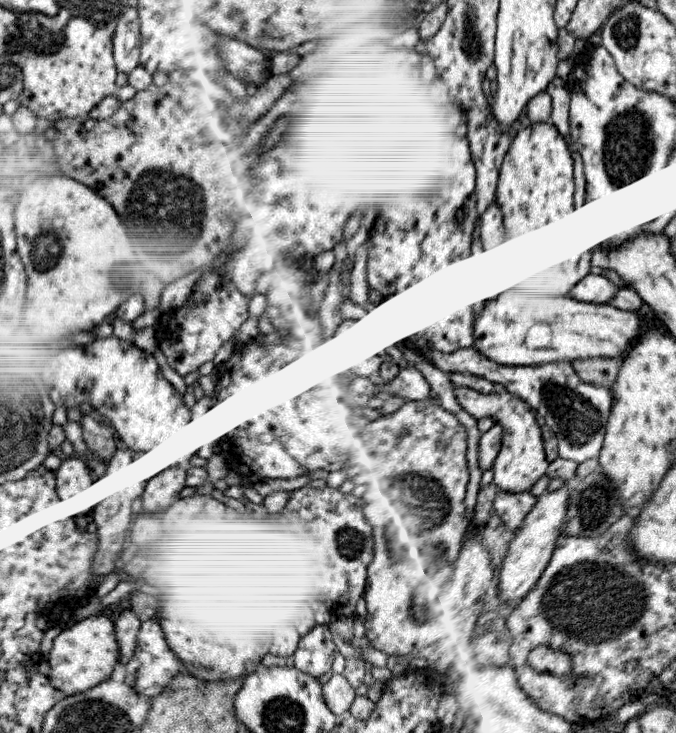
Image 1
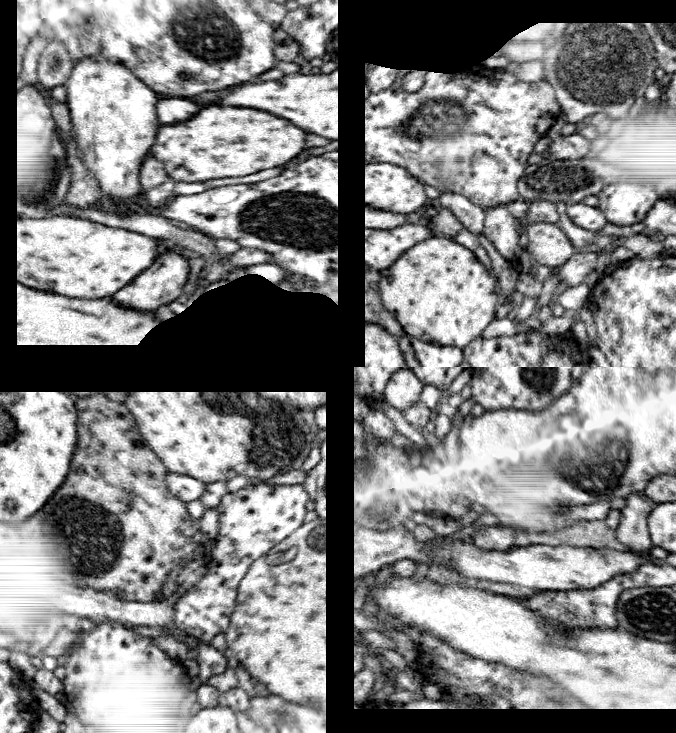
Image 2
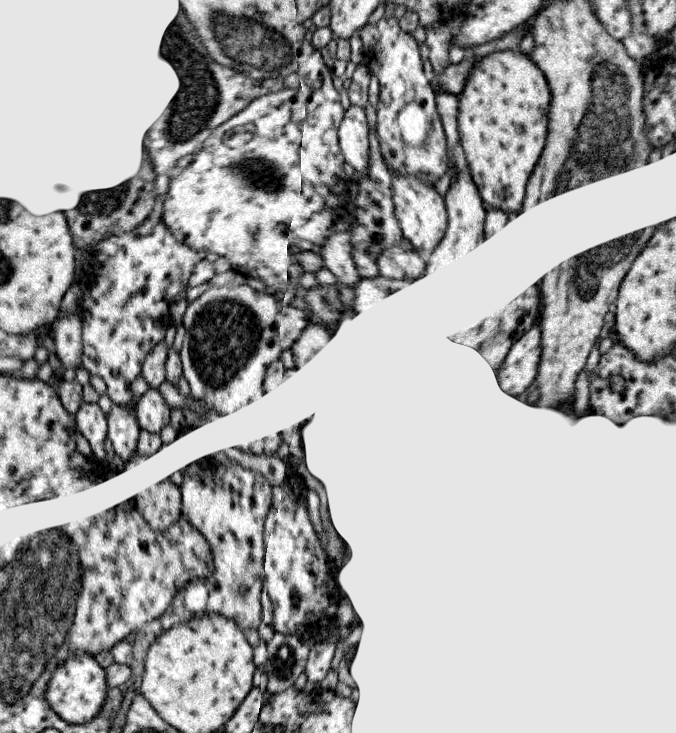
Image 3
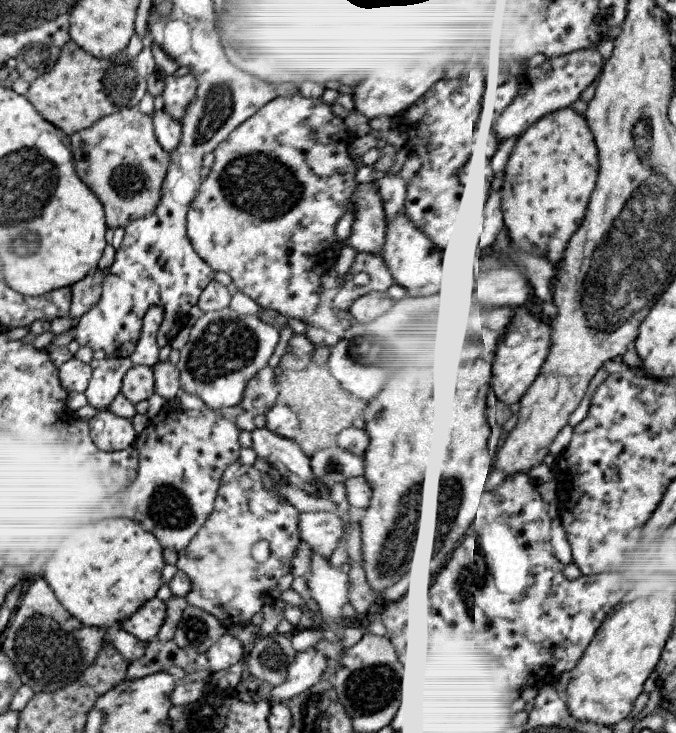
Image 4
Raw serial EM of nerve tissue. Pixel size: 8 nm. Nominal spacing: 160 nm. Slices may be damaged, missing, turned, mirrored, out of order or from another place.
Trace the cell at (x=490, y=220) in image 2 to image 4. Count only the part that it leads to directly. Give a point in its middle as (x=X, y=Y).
(x=179, y=458)

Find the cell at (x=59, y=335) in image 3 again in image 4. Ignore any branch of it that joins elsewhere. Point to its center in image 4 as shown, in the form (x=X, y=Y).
(x=86, y=295)

